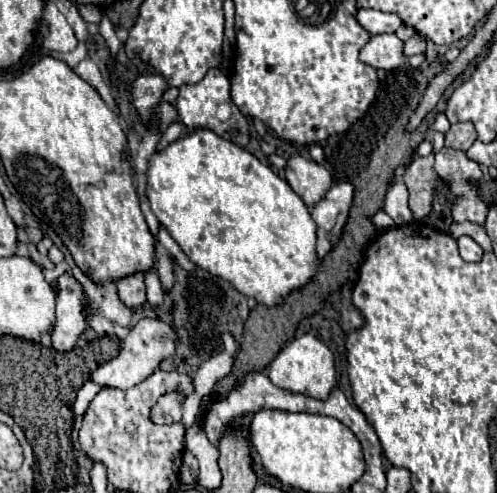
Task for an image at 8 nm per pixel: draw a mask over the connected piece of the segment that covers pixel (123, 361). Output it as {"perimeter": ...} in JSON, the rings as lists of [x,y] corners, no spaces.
{"perimeter":[[[145,317],[129,331],[127,339],[121,345],[119,355],[113,357],[111,361],[107,361],[105,365],[101,365],[99,369],[95,369],[95,373],[91,373],[91,381],[97,383],[99,387],[129,389],[129,387],[141,383],[143,379],[147,379],[163,359],[173,355],[173,351],[175,351],[173,341],[175,341],[175,331],[171,329],[171,325],[163,323],[161,319]]]}

